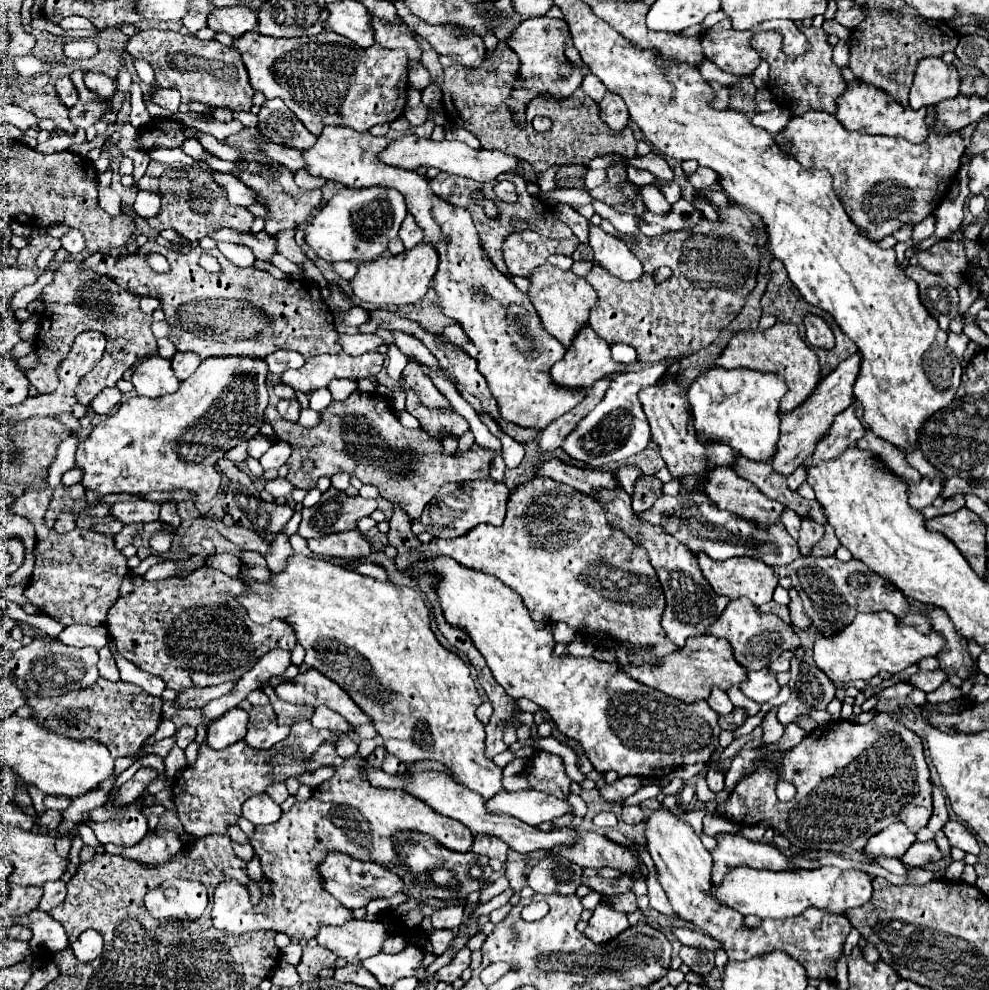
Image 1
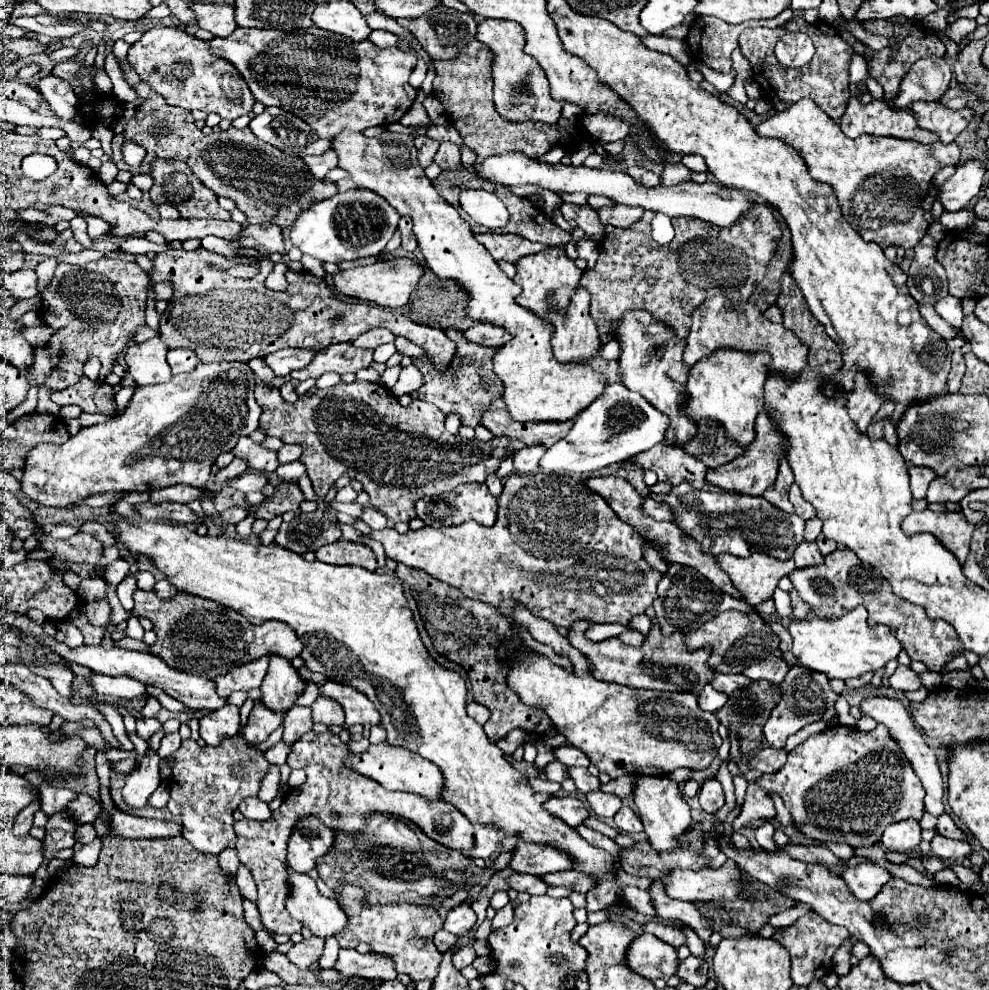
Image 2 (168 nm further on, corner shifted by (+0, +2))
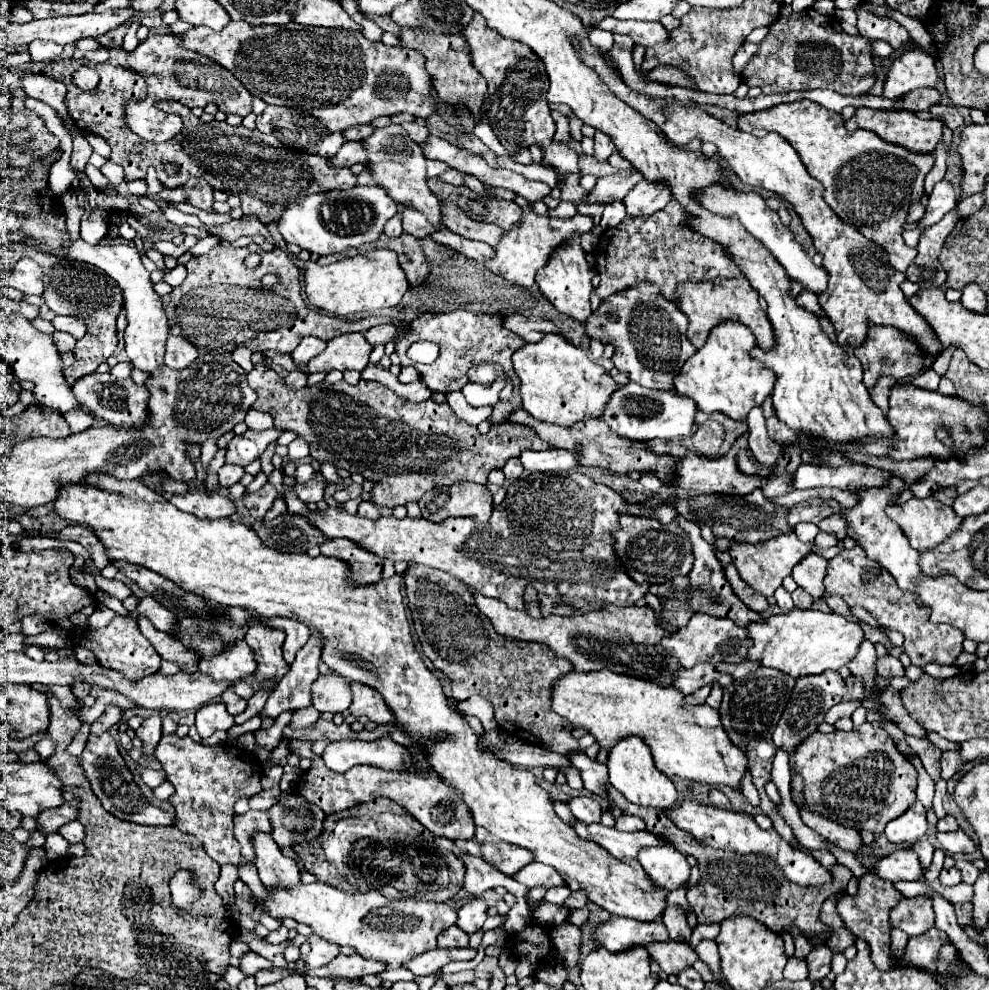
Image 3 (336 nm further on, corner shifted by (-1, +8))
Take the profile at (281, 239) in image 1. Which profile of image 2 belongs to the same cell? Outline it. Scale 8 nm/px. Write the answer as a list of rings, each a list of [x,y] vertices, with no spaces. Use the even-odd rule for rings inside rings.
[[[264,223],[264,225],[248,225],[244,229],[242,239],[238,241],[242,247],[256,247],[262,245],[268,253],[286,253],[286,245],[284,245],[284,237],[282,237],[282,229],[274,227],[272,223]]]

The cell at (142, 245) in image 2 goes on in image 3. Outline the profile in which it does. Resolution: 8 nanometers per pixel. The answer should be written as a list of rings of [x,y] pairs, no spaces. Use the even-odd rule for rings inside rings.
[[[208,235],[202,241],[198,242],[194,247],[189,249],[193,256],[200,256],[207,254],[213,247],[217,246],[219,241],[216,237]]]

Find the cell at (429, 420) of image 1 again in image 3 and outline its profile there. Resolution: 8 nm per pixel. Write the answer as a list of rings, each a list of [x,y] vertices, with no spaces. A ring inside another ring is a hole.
[[[457,309],[457,311],[449,311],[449,313],[437,313],[437,311],[427,311],[421,313],[415,323],[411,323],[411,331],[405,333],[403,337],[399,337],[395,341],[395,353],[399,355],[401,361],[407,361],[407,349],[409,345],[413,345],[415,341],[433,341],[439,345],[439,357],[433,365],[423,365],[423,363],[415,363],[415,369],[421,375],[421,381],[425,381],[425,385],[433,391],[433,393],[449,393],[449,391],[457,391],[463,389],[463,385],[469,383],[467,371],[483,361],[495,361],[499,363],[505,373],[511,377],[515,389],[513,389],[513,399],[511,401],[499,400],[493,407],[492,414],[489,417],[491,423],[501,423],[507,421],[509,415],[513,413],[513,409],[521,409],[521,397],[519,397],[519,377],[513,371],[511,365],[511,355],[521,349],[521,345],[525,345],[525,339],[517,337],[517,333],[505,329],[501,325],[501,315],[489,315],[489,313],[473,313],[473,311],[465,311],[465,309]]]

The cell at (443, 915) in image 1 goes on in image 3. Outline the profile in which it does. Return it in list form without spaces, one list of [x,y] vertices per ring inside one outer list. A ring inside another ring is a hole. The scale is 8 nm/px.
[[[471,899],[471,901],[467,901],[467,903],[457,911],[457,915],[459,915],[457,927],[463,929],[463,931],[469,933],[469,935],[475,933],[475,931],[479,931],[481,925],[485,923],[485,919],[487,919],[487,909],[489,909],[489,905],[487,905],[487,901],[483,901],[483,899]]]

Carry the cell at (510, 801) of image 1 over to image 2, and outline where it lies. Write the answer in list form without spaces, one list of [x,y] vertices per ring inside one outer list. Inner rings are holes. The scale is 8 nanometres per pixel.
[[[552,797],[544,803],[544,809],[558,819],[562,819],[570,827],[582,825],[582,821],[588,817],[588,811],[584,809],[584,803],[576,797]]]

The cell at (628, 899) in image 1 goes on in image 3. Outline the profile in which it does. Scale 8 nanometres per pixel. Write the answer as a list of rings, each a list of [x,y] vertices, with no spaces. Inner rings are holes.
[[[573,891],[571,895],[569,895],[569,899],[565,899],[565,903],[563,903],[563,907],[567,907],[567,909],[579,909],[579,907],[585,907],[587,905],[587,895],[583,893],[583,891]]]

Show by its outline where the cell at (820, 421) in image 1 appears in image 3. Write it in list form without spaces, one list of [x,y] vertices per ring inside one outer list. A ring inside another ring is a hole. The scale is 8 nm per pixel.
[[[747,435],[739,437],[735,445],[719,459],[687,455],[677,461],[677,481],[673,481],[673,499],[689,499],[699,493],[715,493],[715,495],[749,495],[753,489],[761,487],[761,479],[755,475],[745,475],[735,467],[735,455],[739,449],[747,449]]]

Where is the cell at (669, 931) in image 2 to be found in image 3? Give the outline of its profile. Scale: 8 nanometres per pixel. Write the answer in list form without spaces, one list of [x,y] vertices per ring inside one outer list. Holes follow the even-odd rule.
[[[611,917],[599,923],[591,935],[597,947],[603,947],[611,953],[621,953],[637,945],[645,947],[649,943],[669,941],[669,933],[663,921],[643,923],[643,921],[625,919],[625,917]]]

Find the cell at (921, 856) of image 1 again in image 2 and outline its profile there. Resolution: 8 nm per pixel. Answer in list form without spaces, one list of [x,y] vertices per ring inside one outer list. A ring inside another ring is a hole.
[[[936,835],[930,845],[932,845],[932,853],[944,861],[946,859],[964,859],[972,853],[972,847],[966,841],[954,841],[954,839],[948,839],[942,835]]]

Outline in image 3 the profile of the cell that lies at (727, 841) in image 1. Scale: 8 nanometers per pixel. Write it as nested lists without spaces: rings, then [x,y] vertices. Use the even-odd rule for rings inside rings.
[[[579,821],[573,823],[573,829],[581,839],[603,845],[603,849],[607,849],[613,857],[619,857],[619,859],[633,859],[639,853],[641,847],[665,845],[665,841],[661,837],[657,837],[649,831],[619,833],[615,827],[605,827],[601,823],[585,825],[585,823],[579,823]]]

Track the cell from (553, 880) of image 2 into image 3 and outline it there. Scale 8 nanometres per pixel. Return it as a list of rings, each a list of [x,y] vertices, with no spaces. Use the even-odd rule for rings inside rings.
[[[535,861],[525,865],[525,869],[519,869],[519,873],[515,873],[513,879],[521,881],[523,885],[529,885],[529,887],[543,885],[543,887],[551,889],[551,887],[565,885],[565,881],[561,881],[561,877],[557,875],[557,871],[553,867],[541,865],[541,863],[535,863]]]

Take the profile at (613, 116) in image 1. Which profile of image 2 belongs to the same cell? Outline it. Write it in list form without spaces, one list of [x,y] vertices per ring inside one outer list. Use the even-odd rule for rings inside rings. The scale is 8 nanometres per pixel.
[[[584,115],[584,125],[590,135],[606,143],[626,139],[630,133],[630,127],[620,123],[620,119],[612,119],[612,115]]]

